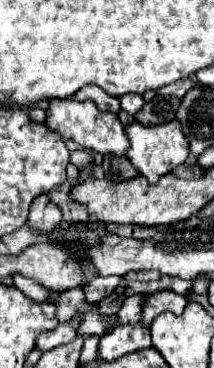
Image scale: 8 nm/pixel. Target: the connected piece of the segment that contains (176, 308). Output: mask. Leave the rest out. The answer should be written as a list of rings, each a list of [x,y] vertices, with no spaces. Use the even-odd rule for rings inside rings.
[[[173,291],[151,293],[151,295],[147,295],[145,305],[143,305],[143,313],[141,313],[143,315],[143,323],[145,323],[145,327],[149,327],[153,317],[157,317],[159,313],[165,313],[165,311],[181,315],[185,305],[187,305],[187,297],[185,295],[179,295],[179,293],[173,293]]]

